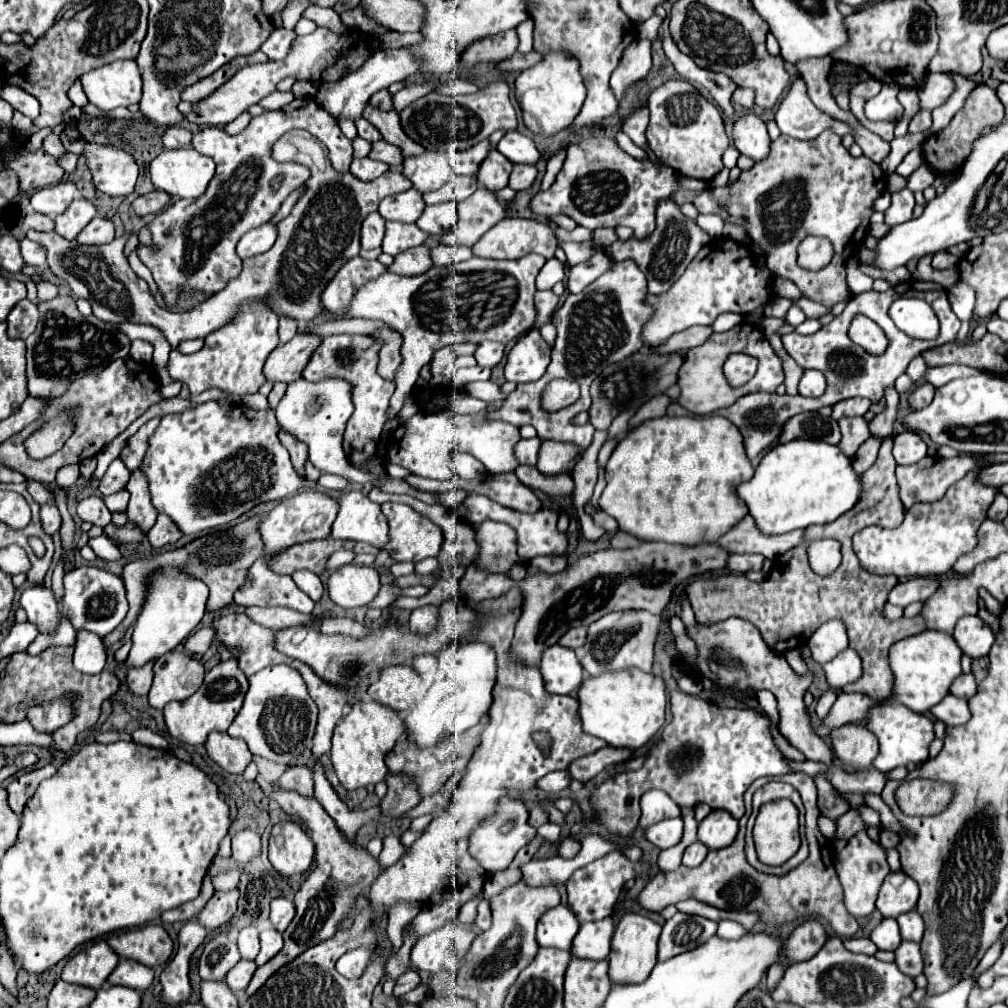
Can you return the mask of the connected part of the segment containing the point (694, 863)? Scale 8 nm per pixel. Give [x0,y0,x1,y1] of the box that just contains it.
[682,841,708,867]

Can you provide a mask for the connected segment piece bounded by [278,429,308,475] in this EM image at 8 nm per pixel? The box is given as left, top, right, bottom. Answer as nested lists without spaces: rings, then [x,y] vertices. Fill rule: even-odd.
[[[278,431],[278,439],[280,443],[288,449],[290,457],[292,457],[292,463],[294,463],[294,469],[298,471],[298,475],[302,475],[302,465],[304,461],[308,459],[308,451],[306,451],[306,443],[294,439],[294,435],[286,435],[286,431]]]

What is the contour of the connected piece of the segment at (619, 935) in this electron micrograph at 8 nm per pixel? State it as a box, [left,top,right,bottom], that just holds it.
[608,911,660,983]

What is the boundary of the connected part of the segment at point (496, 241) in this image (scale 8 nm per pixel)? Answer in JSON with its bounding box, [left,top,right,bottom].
[474,217,558,259]

